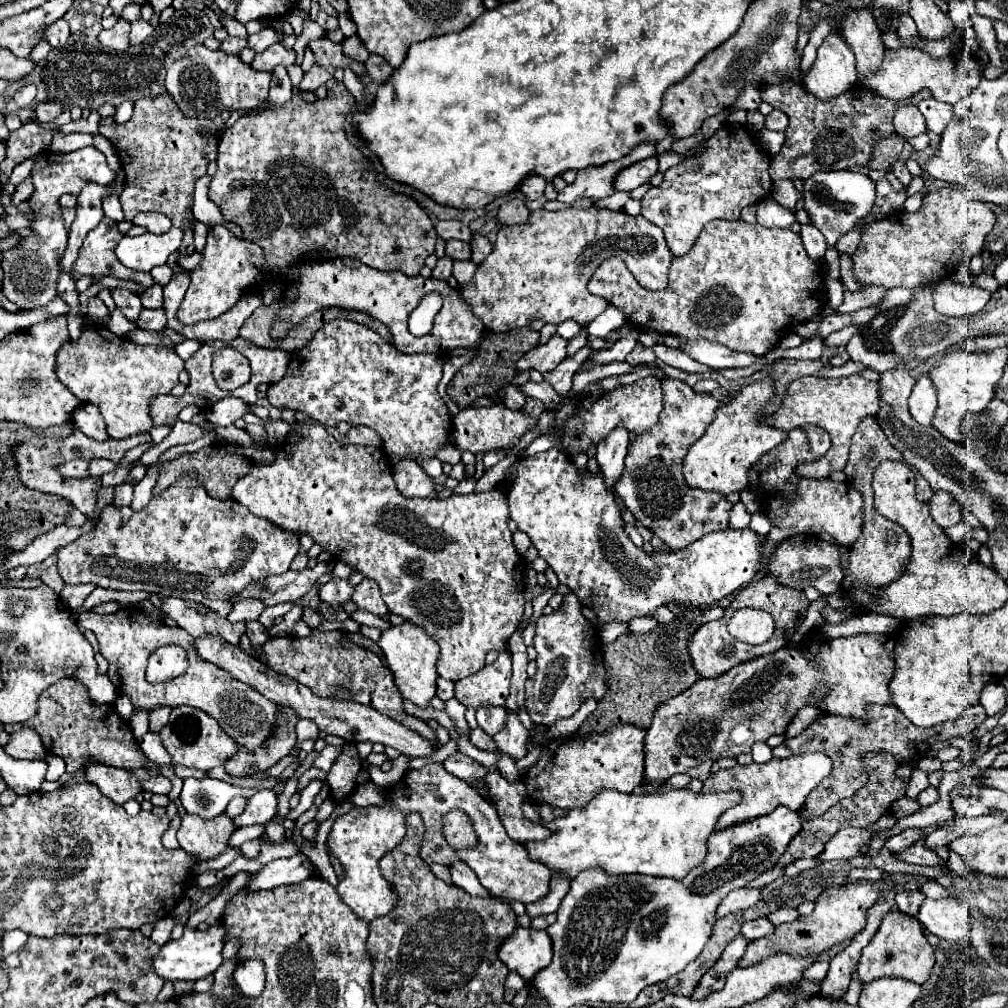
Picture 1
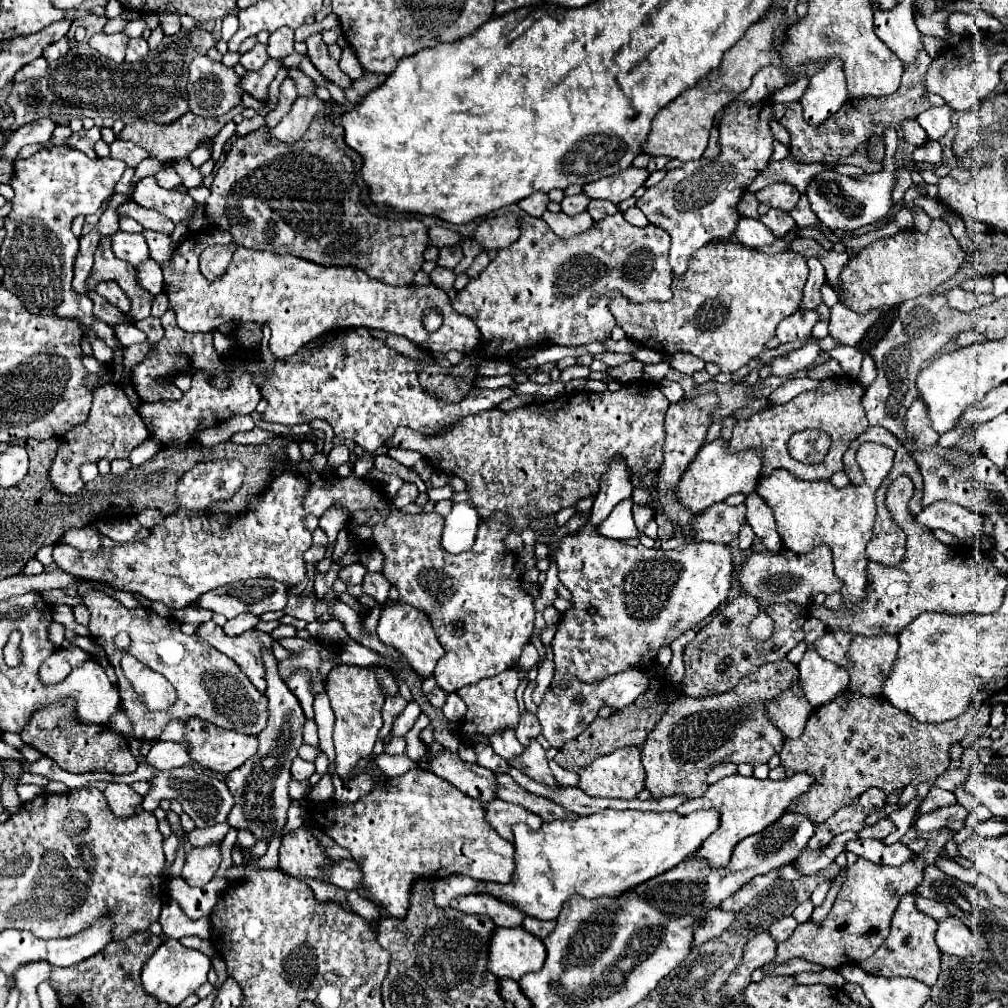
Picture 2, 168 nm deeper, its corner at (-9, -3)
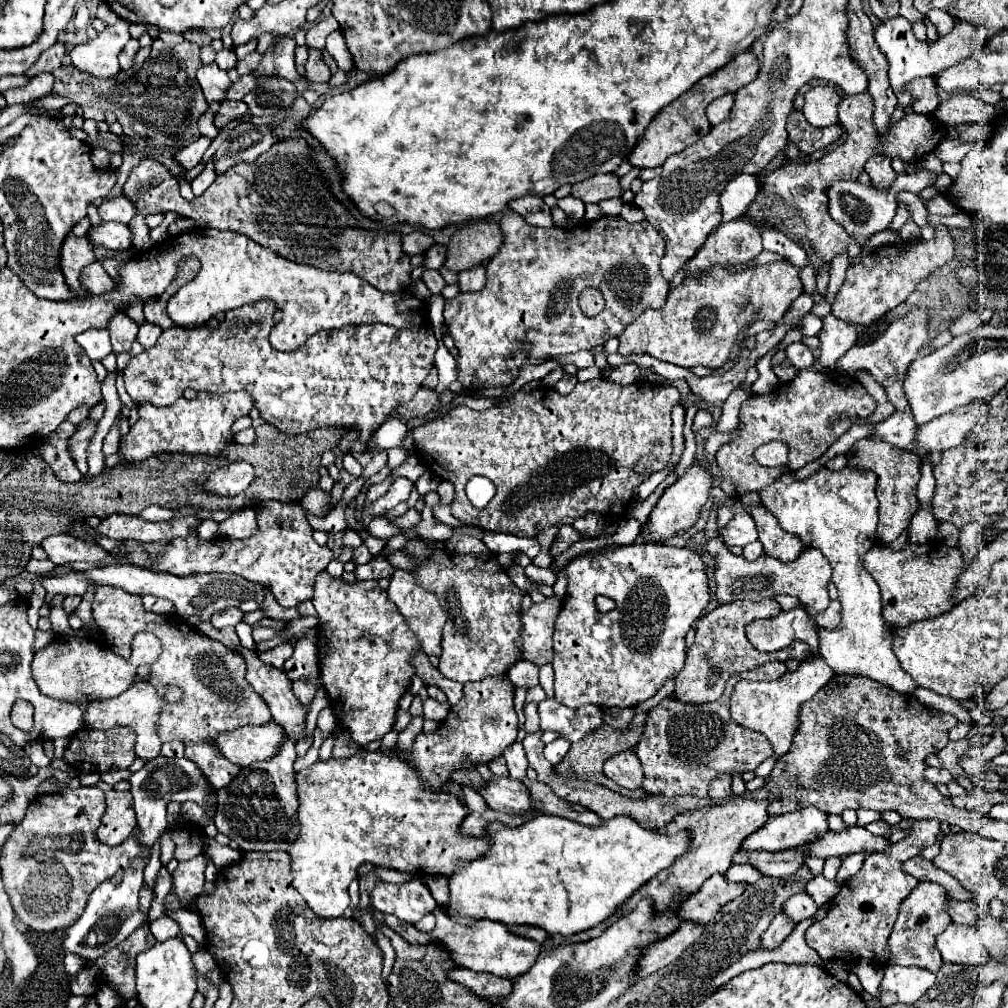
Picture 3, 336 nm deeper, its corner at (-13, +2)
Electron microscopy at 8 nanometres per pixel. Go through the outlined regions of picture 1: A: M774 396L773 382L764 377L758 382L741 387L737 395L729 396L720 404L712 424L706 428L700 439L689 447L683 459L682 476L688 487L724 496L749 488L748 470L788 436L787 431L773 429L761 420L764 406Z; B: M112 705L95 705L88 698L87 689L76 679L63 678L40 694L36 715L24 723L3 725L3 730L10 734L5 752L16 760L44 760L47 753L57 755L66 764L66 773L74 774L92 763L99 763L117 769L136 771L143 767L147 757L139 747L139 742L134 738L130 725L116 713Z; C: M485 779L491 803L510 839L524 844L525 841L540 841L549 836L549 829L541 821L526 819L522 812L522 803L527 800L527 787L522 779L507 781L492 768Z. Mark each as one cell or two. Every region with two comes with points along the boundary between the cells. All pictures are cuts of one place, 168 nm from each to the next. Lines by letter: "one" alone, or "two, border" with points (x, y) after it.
A: one
B: two, border (10, 734), (23, 727), (31, 728), (39, 737), (41, 745), (47, 752)
C: one

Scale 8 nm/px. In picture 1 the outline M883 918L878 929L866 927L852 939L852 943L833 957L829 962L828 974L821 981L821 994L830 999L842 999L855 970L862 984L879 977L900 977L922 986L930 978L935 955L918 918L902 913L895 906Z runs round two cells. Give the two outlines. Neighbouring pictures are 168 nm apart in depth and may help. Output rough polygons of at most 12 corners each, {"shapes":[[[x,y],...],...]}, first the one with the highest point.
{"shapes":[[[895,906],[861,951],[861,983],[922,986],[935,964],[922,924]],[[866,927],[829,962],[821,994],[842,999],[861,951],[878,929]]]}

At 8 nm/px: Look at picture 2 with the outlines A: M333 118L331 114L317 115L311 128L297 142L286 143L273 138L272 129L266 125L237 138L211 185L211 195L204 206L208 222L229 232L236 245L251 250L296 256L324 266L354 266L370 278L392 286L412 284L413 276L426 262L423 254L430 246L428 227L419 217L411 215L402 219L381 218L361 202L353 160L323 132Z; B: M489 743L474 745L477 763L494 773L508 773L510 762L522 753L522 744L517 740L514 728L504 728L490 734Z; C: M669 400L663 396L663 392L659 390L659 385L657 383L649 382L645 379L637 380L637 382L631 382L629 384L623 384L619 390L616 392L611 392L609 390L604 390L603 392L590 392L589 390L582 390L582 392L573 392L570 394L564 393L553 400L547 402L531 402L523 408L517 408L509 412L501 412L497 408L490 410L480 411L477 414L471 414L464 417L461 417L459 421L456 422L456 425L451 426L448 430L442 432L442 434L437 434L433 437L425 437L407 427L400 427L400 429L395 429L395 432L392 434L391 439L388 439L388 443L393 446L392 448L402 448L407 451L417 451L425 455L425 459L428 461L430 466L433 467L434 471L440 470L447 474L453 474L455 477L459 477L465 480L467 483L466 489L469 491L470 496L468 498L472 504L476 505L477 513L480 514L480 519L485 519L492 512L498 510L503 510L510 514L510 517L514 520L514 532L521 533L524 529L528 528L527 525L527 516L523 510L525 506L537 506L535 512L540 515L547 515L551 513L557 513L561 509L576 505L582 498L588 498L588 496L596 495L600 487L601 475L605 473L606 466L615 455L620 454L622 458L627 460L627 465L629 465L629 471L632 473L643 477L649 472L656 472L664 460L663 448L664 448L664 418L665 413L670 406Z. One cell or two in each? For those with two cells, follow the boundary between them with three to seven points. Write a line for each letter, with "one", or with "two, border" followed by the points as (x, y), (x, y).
A: one
B: two, border (490, 744), (499, 754), (509, 763)
C: one

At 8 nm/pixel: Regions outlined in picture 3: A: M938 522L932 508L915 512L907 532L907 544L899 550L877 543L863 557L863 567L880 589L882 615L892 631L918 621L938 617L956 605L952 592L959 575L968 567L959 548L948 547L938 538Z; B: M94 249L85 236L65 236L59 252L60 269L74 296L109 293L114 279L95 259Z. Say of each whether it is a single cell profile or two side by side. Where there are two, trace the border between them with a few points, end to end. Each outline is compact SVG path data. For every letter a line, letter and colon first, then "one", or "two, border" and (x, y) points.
A: two, border (938, 539), (923, 543), (907, 542)
B: two, border (95, 260), (83, 267), (78, 274), (79, 284), (89, 293)

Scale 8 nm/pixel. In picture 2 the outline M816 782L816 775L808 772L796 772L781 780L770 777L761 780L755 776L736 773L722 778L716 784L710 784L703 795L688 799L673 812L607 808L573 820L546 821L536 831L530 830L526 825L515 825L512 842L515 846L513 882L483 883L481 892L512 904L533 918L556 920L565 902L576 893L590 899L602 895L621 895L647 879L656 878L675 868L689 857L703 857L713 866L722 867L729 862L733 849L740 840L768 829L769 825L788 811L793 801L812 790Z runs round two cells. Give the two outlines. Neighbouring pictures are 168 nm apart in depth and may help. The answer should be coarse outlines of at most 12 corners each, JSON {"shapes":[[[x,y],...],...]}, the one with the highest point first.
{"shapes":[[[736,773],[676,809],[709,808],[721,825],[694,857],[725,866],[740,840],[768,829],[816,775]],[[607,808],[515,825],[513,882],[481,892],[556,920],[694,857],[717,808]]]}

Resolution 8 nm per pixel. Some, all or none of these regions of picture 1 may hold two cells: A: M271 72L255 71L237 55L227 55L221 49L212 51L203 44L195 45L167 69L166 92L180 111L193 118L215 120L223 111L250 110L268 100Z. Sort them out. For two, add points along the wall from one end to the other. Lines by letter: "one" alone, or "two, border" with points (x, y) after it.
A: one

